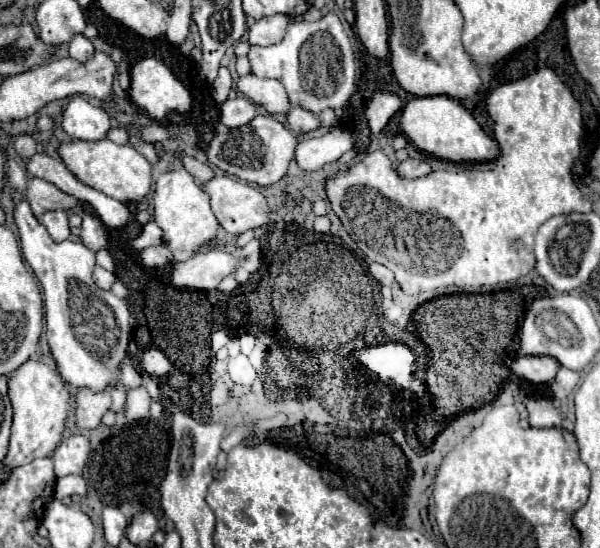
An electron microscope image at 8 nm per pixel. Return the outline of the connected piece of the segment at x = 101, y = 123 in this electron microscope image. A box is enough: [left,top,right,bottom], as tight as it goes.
[61,97,111,141]

